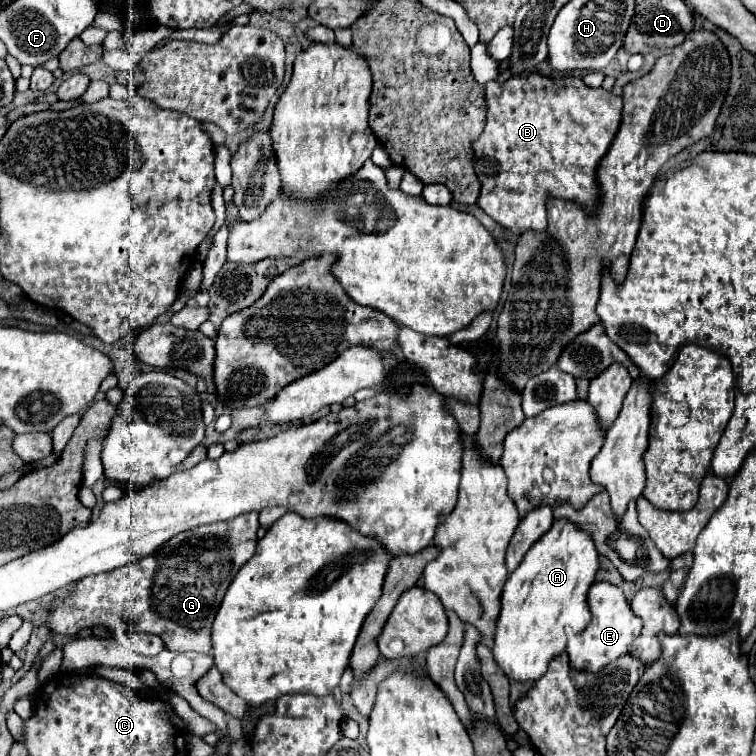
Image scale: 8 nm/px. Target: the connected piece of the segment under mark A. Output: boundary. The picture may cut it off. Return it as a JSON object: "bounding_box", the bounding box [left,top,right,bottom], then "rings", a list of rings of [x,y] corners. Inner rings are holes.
{"bounding_box":[491,519,599,683],"rings":[[[563,519],[555,521],[551,531],[547,531],[547,535],[543,535],[527,551],[523,563],[517,567],[517,571],[509,575],[503,587],[501,613],[497,617],[495,637],[491,647],[497,665],[503,669],[503,673],[509,679],[527,681],[527,683],[541,679],[549,663],[565,651],[569,637],[581,633],[587,627],[591,619],[591,613],[587,611],[587,591],[595,579],[597,569],[599,569],[599,553],[593,545],[593,539],[585,531],[579,531],[573,523],[567,523]]]}

